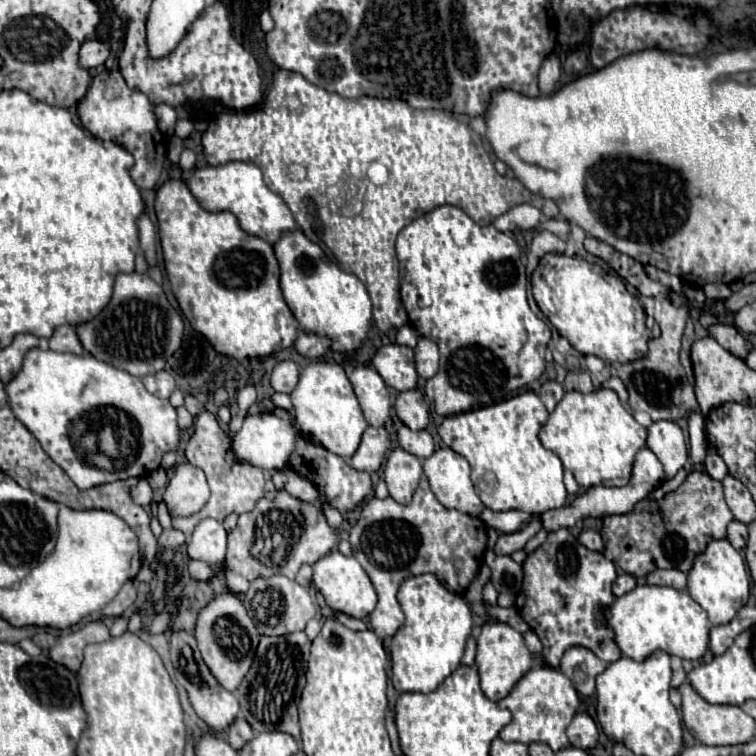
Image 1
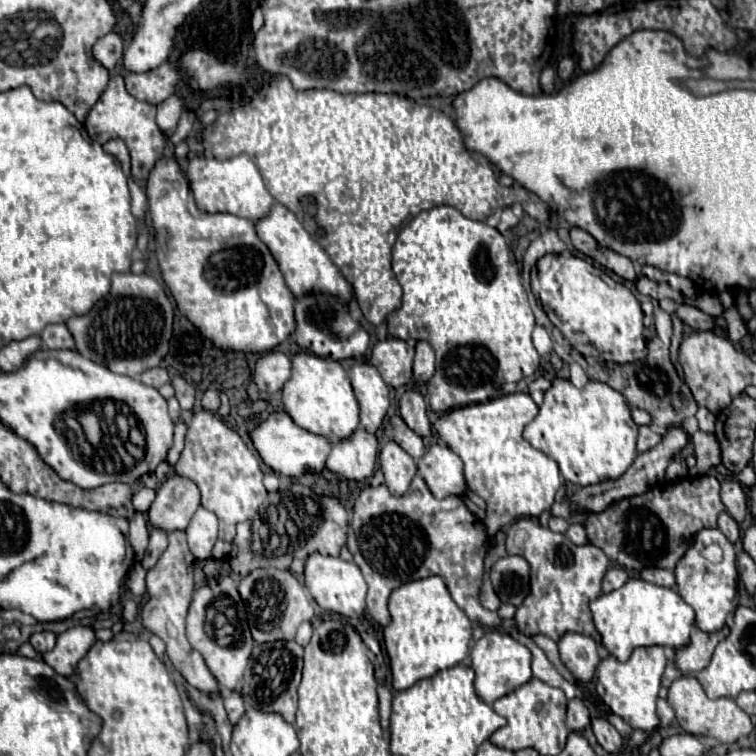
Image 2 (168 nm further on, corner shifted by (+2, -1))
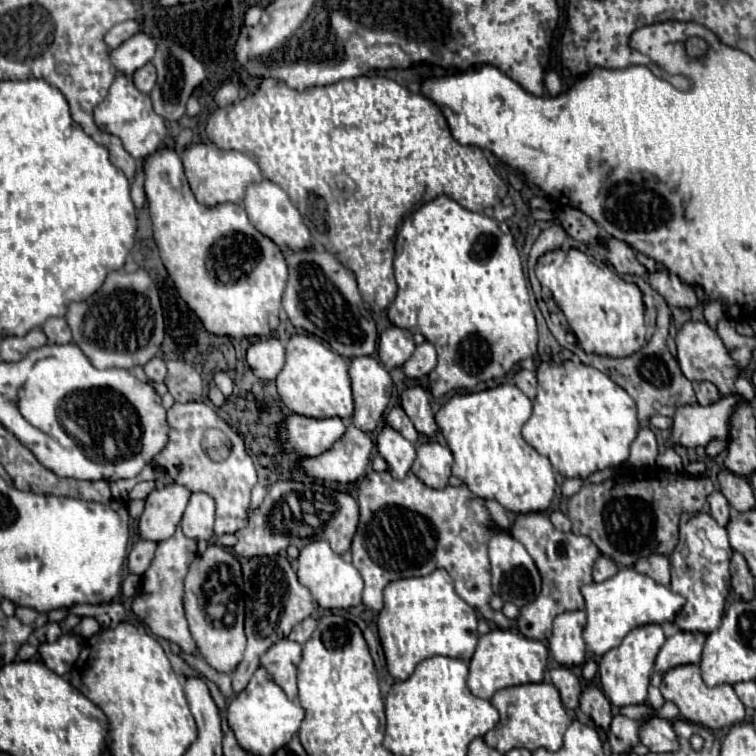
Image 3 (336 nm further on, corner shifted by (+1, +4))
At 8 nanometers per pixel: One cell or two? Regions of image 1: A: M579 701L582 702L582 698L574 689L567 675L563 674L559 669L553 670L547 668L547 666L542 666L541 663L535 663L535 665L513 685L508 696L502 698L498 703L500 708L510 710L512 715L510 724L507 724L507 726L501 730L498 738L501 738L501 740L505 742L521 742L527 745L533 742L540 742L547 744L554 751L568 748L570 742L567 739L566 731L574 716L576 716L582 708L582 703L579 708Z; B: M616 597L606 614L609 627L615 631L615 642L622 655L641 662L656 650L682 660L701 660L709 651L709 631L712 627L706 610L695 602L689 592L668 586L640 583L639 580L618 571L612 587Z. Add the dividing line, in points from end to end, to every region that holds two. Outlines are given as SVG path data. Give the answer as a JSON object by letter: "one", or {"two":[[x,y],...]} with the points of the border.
{"A":"one","B":{"two":[[639,582],[629,592],[616,598]]}}

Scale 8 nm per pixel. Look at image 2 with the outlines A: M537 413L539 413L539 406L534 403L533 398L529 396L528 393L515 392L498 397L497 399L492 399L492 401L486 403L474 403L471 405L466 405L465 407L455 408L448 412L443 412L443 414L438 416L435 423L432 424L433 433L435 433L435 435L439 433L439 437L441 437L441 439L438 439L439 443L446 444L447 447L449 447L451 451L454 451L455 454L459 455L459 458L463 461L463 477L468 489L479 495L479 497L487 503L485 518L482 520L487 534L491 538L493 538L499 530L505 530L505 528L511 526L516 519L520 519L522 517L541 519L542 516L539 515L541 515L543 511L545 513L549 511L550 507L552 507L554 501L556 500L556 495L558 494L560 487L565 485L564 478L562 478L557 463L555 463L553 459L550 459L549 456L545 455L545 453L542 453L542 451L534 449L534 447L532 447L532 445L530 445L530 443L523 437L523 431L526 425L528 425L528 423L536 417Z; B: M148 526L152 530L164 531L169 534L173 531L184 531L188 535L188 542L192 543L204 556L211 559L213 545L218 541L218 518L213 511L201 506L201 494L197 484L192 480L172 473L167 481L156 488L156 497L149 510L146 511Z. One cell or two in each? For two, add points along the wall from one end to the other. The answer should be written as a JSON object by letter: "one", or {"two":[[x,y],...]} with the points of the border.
{"A":"one","B":{"two":[[200,505],[190,517],[184,530]]}}

